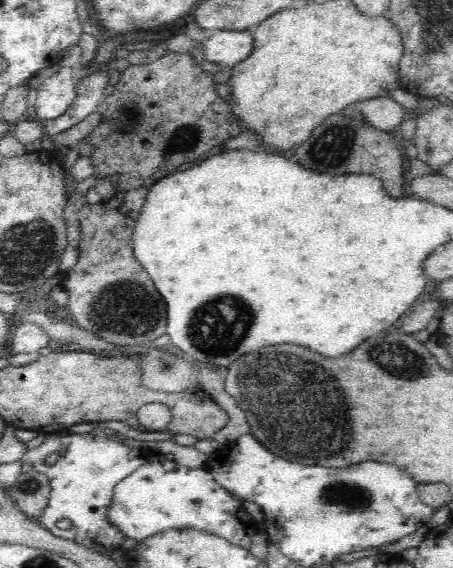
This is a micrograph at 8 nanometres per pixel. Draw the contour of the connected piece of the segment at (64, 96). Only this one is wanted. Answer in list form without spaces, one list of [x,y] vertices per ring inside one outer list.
[[[61,66],[56,74],[44,79],[36,90],[36,116],[44,121],[61,117],[70,109],[77,96],[72,69]]]

